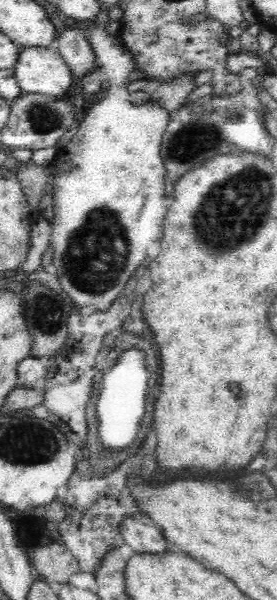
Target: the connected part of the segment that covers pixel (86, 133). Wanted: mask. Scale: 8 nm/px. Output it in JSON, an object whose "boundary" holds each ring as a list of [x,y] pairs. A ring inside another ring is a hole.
{"boundary":[[[86,24],[86,32],[96,53],[96,63],[108,81],[108,89],[101,101],[83,109],[78,131],[64,149],[58,148],[58,155],[50,168],[49,192],[54,196],[50,242],[54,246],[53,262],[61,293],[69,304],[78,308],[93,305],[95,312],[104,312],[122,294],[136,268],[148,256],[148,246],[160,242],[162,238],[167,172],[160,150],[169,122],[169,111],[158,104],[134,106],[127,91],[128,77],[136,66],[134,56],[120,39],[112,38],[101,26]]]}

